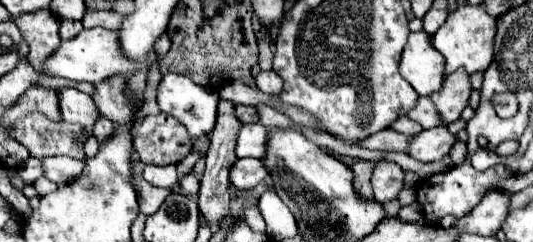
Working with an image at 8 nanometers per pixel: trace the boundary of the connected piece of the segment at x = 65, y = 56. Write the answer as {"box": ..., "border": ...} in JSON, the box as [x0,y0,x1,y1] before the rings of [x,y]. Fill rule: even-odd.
{"box":[44,28,158,82],"border":[[[92,28],[92,30],[82,30],[74,40],[62,42],[60,48],[46,60],[44,70],[50,76],[60,76],[60,78],[68,78],[74,82],[102,82],[110,76],[116,74],[128,74],[136,72],[138,68],[150,68],[154,62],[158,62],[158,54],[152,52],[142,64],[134,62],[134,60],[126,60],[126,56],[122,56],[122,48],[118,44],[118,32],[106,30],[106,28]]]}

